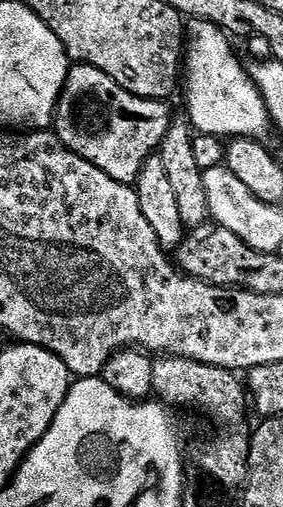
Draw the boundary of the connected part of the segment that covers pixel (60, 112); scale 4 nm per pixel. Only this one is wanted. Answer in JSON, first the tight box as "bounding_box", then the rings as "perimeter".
{"bounding_box":[52,65,172,184],"perimeter":[[[92,65],[71,66],[54,111],[52,130],[65,147],[84,161],[104,169],[112,181],[137,184],[138,174],[148,157],[161,148],[172,122],[167,104],[161,99],[141,99],[124,89],[108,73]]]}

